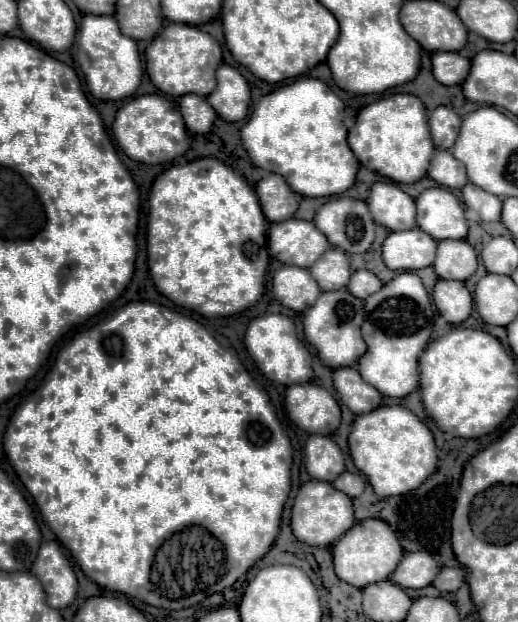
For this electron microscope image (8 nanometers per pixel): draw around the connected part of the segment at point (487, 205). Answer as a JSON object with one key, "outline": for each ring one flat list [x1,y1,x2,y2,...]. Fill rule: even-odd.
{"outline":[[466,184,462,188,462,198,464,198,464,204,478,212,478,216,484,220,484,222,496,222,500,220,500,214,502,214,502,200,474,184]]}

